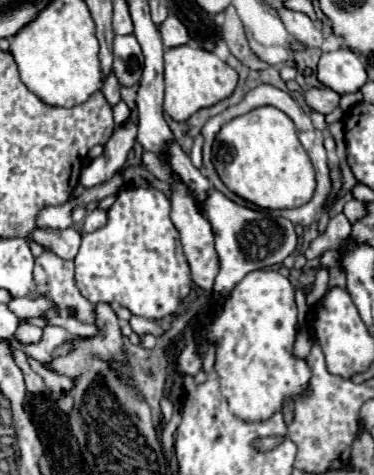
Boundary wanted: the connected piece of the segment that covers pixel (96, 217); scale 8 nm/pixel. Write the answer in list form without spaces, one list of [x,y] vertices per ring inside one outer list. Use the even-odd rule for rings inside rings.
[[[95,208],[95,210],[91,210],[91,212],[87,214],[87,218],[85,218],[85,222],[83,222],[83,232],[93,232],[93,230],[105,226],[107,220],[109,220],[109,218],[107,218],[107,210]]]

